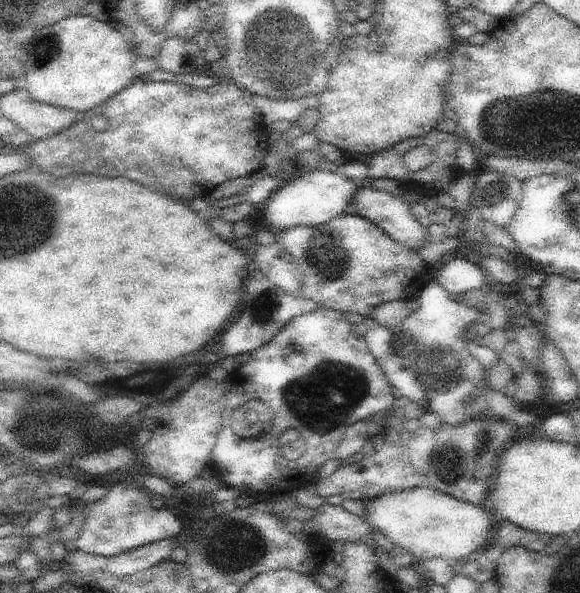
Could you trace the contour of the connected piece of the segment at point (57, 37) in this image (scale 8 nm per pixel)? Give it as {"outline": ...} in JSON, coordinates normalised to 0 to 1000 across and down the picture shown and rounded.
{"outline":[[[117,27],[93,42],[79,44],[52,64],[45,81],[45,148],[55,167],[93,180],[138,191],[155,187],[203,160],[240,128],[231,113],[238,96],[231,71],[217,69],[207,52],[190,44],[188,35],[176,37],[160,27]]]}

